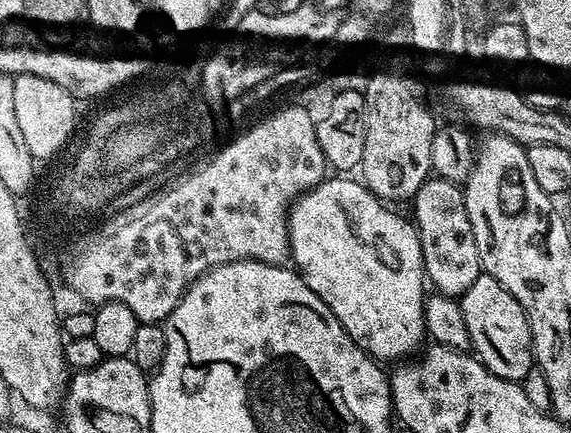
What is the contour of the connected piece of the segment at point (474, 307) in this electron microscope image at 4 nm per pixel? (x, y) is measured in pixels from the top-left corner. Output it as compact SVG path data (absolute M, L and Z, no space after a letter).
M483 273L478 277L478 281L474 281L474 285L470 285L470 289L466 289L464 295L459 296L459 300L462 317L466 317L468 341L476 358L484 364L486 369L490 369L490 373L494 373L498 377L513 381L524 380L528 371L531 371L534 367L534 356L532 353L530 325L522 305L518 305L518 301L514 301L512 294L498 281L494 281L494 277Z

